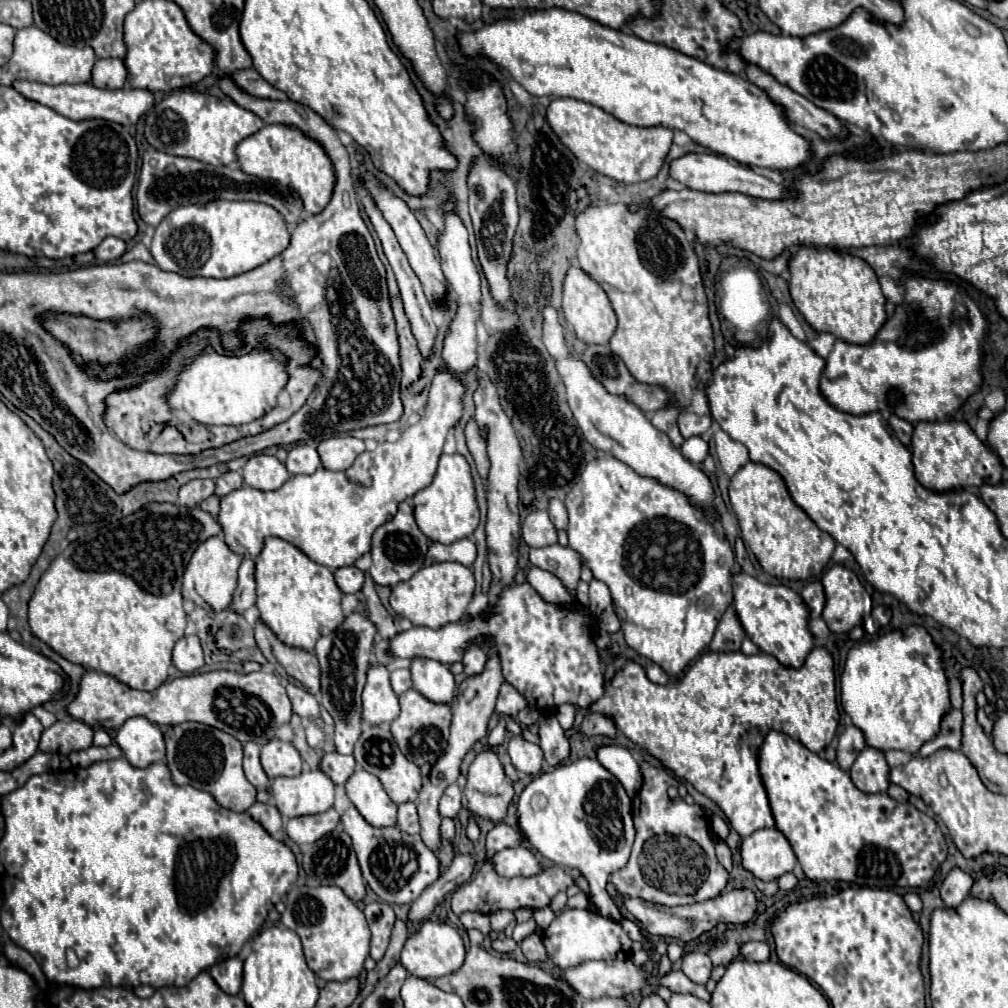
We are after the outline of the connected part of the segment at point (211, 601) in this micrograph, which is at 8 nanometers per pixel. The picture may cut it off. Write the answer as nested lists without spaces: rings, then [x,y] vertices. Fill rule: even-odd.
[[[212,536],[206,542],[202,542],[196,552],[192,554],[182,580],[182,596],[186,600],[192,600],[196,606],[212,612],[222,612],[230,606],[232,594],[236,588],[238,578],[238,566],[242,562],[242,556],[232,552],[222,536]]]

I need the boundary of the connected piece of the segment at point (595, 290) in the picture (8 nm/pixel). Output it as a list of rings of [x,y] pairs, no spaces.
[[[570,266],[564,278],[562,292],[562,312],[572,324],[576,336],[586,344],[608,344],[608,338],[612,338],[616,330],[616,314],[602,286],[594,278],[590,278],[582,268]]]

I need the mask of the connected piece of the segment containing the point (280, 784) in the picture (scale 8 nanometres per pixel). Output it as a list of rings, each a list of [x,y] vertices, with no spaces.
[[[304,770],[298,776],[274,778],[270,792],[274,804],[286,818],[320,814],[332,808],[334,782],[322,770]]]

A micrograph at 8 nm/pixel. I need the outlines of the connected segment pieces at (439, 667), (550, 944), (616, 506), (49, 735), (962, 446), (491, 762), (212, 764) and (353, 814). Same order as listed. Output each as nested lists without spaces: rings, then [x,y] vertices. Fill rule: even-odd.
[[[414,656],[410,670],[412,670],[412,682],[420,694],[424,694],[432,702],[452,702],[456,682],[454,674],[446,664]]]
[[[566,908],[562,910],[554,922],[544,930],[542,942],[546,946],[548,958],[558,966],[560,970],[580,966],[588,960],[616,960],[616,958],[628,958],[632,952],[632,940],[624,932],[622,924],[610,918],[604,918],[596,910],[578,910],[578,908]]]
[[[602,456],[602,458],[596,458],[592,462],[588,462],[588,466],[584,468],[578,484],[566,496],[566,508],[568,508],[568,516],[570,516],[570,526],[568,526],[570,548],[580,552],[584,556],[584,560],[586,560],[586,566],[592,570],[594,578],[602,580],[610,588],[614,610],[616,610],[616,614],[618,614],[618,618],[622,622],[622,632],[624,632],[624,638],[626,638],[628,646],[632,650],[636,650],[640,656],[646,656],[652,662],[656,662],[668,676],[680,678],[680,674],[686,670],[686,666],[698,654],[702,654],[708,648],[708,642],[712,640],[714,630],[718,626],[718,618],[722,618],[724,610],[732,602],[732,592],[734,592],[734,584],[732,584],[734,552],[732,552],[732,546],[726,540],[726,530],[722,526],[722,520],[718,516],[714,516],[714,514],[708,514],[702,506],[694,506],[684,492],[680,492],[676,488],[670,488],[666,484],[660,484],[654,478],[646,478],[646,476],[636,474],[628,464],[620,462],[614,456]]]
[[[58,720],[42,732],[40,750],[56,754],[84,750],[84,746],[92,746],[92,736],[92,728],[80,720]]]
[[[918,422],[912,434],[912,464],[922,486],[934,492],[958,490],[960,486],[996,484],[1002,480],[1002,462],[974,434],[966,422]]]
[[[484,748],[472,760],[464,796],[474,816],[482,816],[492,822],[502,822],[506,816],[506,808],[514,796],[512,780],[504,774],[502,762],[492,748]]]
[[[184,722],[172,726],[164,736],[168,750],[168,768],[176,784],[188,784],[198,790],[206,790],[220,802],[220,806],[234,812],[246,812],[252,802],[256,802],[256,788],[244,776],[240,750],[242,744],[236,738],[218,728],[198,722]]]
[[[350,806],[342,814],[342,826],[344,826],[344,832],[352,838],[352,846],[358,856],[364,880],[368,882],[372,892],[378,894],[384,902],[410,904],[422,894],[422,890],[428,884],[438,880],[440,858],[436,856],[434,850],[430,850],[424,844],[420,834],[416,836],[402,834],[396,826],[374,828],[360,816],[360,812],[354,806]]]

